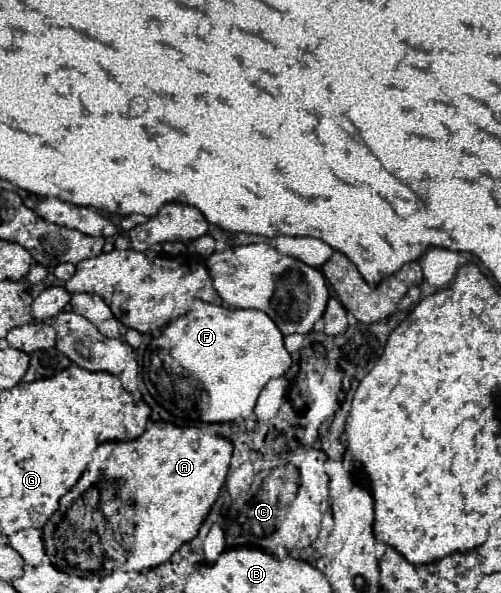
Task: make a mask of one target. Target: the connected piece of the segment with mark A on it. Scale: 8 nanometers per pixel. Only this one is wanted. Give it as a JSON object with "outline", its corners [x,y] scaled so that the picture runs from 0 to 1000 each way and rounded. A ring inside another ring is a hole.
{"outline":[[[299,713],[291,730],[271,744],[236,744],[236,747],[204,747],[184,767],[184,777],[164,794],[164,804],[152,818],[120,841],[112,865],[84,889],[84,912],[96,943],[128,960],[132,966],[148,966],[156,973],[204,973],[220,963],[291,963],[331,949],[343,933],[383,912],[415,868],[419,855],[439,835],[439,825],[451,811],[455,788],[463,771],[463,744],[439,737],[431,730],[407,730],[395,720],[351,720],[327,713]],[[275,808],[275,815],[259,815]],[[144,936],[176,936],[176,949],[136,946]],[[228,946],[228,960],[212,956]]]}

